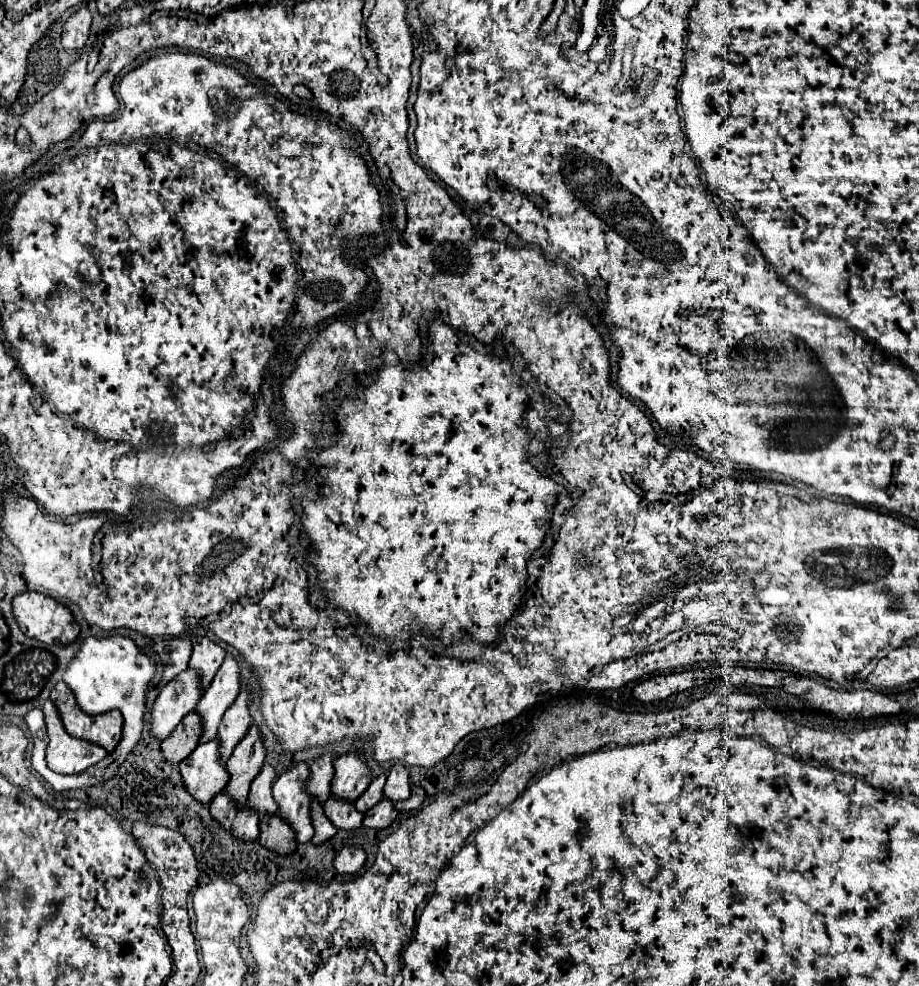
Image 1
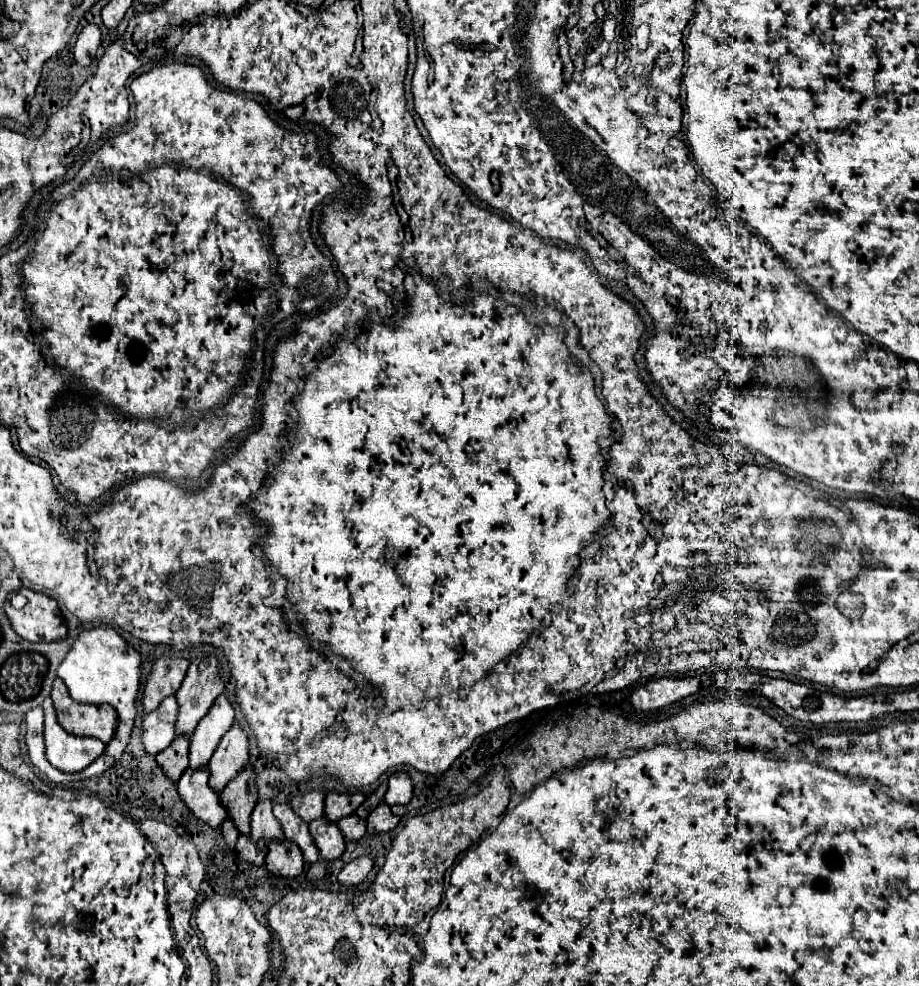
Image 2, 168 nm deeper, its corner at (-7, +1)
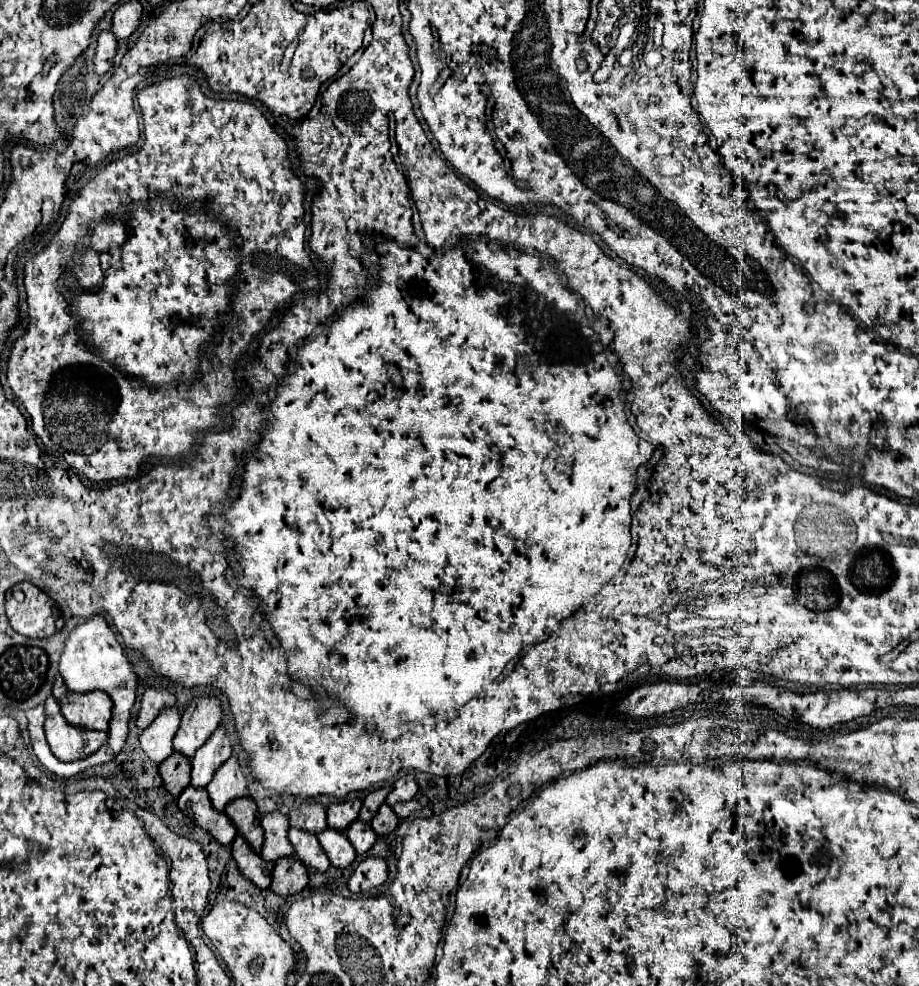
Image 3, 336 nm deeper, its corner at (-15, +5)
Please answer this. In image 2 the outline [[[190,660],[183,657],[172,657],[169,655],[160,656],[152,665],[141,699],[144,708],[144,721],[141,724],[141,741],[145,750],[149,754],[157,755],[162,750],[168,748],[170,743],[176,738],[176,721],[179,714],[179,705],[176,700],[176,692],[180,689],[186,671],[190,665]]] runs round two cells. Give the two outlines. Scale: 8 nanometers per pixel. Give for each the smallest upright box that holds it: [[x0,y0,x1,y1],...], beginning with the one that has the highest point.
[[141,655,190,715],[141,696,179,755]]

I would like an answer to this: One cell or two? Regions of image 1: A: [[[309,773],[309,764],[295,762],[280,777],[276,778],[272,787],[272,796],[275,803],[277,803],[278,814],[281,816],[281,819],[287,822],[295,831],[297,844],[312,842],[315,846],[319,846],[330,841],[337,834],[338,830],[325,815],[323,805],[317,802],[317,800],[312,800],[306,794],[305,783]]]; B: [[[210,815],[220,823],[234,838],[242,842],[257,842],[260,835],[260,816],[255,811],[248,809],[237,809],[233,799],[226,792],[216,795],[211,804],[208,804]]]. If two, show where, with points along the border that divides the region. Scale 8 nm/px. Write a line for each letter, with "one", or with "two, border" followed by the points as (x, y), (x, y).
A: two, border (312, 800), (309, 805), (310, 822), (313, 828), (312, 841)
B: one

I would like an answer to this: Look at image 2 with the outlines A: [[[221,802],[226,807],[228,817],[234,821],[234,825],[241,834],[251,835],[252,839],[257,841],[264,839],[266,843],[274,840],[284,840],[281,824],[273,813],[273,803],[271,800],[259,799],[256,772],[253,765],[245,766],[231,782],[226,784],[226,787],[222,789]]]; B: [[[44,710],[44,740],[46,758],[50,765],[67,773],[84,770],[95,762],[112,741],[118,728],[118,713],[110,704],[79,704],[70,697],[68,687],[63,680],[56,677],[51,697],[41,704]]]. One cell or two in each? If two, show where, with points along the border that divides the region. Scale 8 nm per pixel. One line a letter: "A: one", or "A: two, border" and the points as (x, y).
A: two, border (259, 799), (250, 814), (251, 834)
B: two, border (51, 697), (57, 721), (68, 732), (76, 735), (97, 737), (106, 745)

